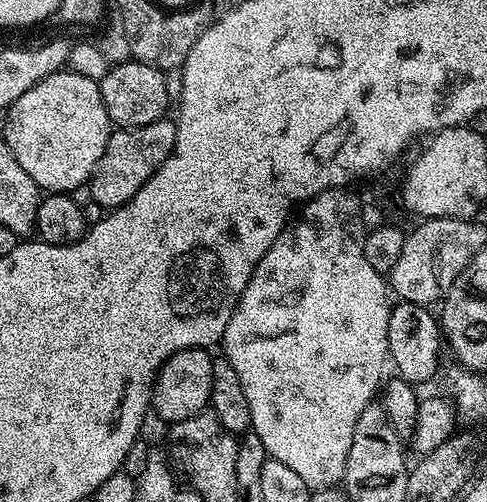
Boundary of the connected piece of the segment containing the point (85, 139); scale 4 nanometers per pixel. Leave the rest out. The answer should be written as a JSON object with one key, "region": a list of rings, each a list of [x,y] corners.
{"region":[[[69,70],[55,72],[46,78],[42,78],[42,82],[38,82],[38,86],[30,86],[30,90],[26,90],[26,94],[22,94],[22,98],[18,98],[18,102],[14,102],[7,108],[5,116],[8,117],[4,120],[3,143],[10,150],[12,157],[18,162],[18,166],[22,166],[22,170],[26,170],[26,174],[30,174],[30,178],[34,178],[34,182],[41,190],[48,194],[72,194],[75,193],[75,188],[80,188],[83,184],[85,187],[91,181],[92,171],[98,166],[98,162],[108,145],[110,135],[110,121],[106,114],[106,106],[102,106],[102,94],[100,93],[100,85],[97,81]]]}

